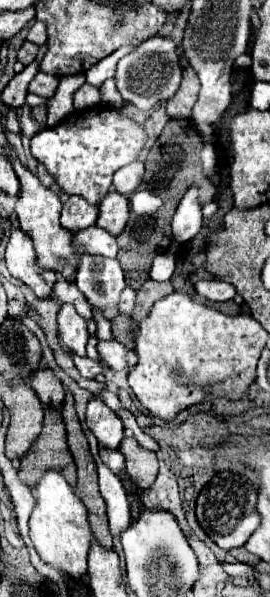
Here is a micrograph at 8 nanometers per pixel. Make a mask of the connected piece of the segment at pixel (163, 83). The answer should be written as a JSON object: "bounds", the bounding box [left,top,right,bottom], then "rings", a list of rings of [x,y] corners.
{"bounds":[116,36,182,110],"rings":[[[152,36],[140,46],[136,46],[130,54],[120,58],[116,80],[118,80],[118,92],[122,94],[126,104],[134,104],[140,110],[150,110],[176,94],[178,84],[182,80],[182,66],[176,48],[178,46],[172,38]]]}

